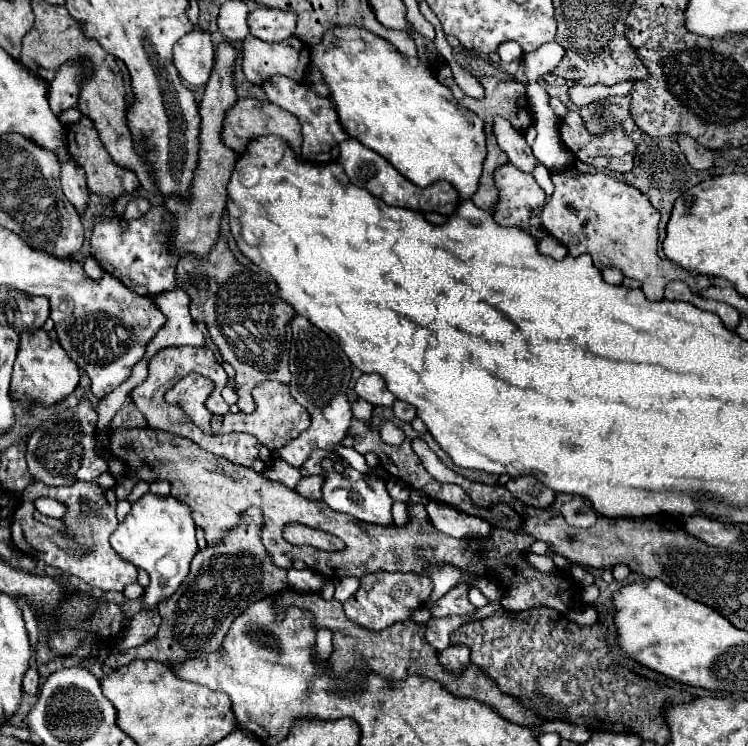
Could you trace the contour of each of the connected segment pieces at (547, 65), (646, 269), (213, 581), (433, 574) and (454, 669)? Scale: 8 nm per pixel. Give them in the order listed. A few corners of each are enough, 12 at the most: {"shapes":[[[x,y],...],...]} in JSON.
{"shapes":[[[554,41],[526,53],[528,79],[552,75],[564,57]],[[554,171],[540,221],[570,255],[618,267],[662,301],[674,279],[656,255],[660,213],[636,187]],[[260,509],[198,551],[156,637],[104,665],[216,651],[248,605],[288,585]],[[450,565],[432,569],[434,581],[428,603],[440,599],[460,583],[462,571]],[[450,645],[438,659],[450,673],[460,673],[470,663],[466,645]]]}

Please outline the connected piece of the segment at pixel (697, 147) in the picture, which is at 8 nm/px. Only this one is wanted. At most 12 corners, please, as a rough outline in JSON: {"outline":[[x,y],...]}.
{"outline":[[678,135],[680,149],[694,169],[710,169],[710,149],[690,135]]}

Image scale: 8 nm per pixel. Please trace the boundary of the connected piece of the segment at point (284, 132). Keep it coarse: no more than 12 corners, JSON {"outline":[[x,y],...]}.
{"outline":[[258,99],[226,113],[222,139],[240,155],[252,139],[286,139],[300,159],[300,123]]}

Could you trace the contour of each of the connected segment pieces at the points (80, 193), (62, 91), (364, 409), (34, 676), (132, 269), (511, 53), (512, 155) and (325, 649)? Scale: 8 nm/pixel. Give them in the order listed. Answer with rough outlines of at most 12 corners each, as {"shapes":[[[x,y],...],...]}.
{"shapes":[[[70,157],[60,167],[60,187],[82,213],[88,205],[84,169]],[[66,63],[50,83],[54,113],[76,107],[88,63]],[[364,399],[350,401],[354,417],[370,423],[372,405]],[[36,667],[24,675],[22,689],[28,695],[36,695],[40,687],[40,675]],[[164,205],[98,217],[92,257],[138,295],[176,291]],[[506,41],[498,47],[504,63],[524,55],[518,43]],[[506,119],[492,131],[508,161],[530,173],[536,165],[530,145]],[[318,629],[316,657],[322,661],[332,651],[332,633]]]}

